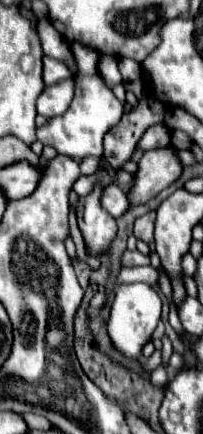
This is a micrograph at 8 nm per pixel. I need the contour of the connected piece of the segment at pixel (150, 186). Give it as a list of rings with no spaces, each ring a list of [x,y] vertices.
[[[170,147],[146,151],[138,161],[132,187],[128,191],[130,207],[138,207],[154,199],[164,187],[180,177],[182,165]]]

